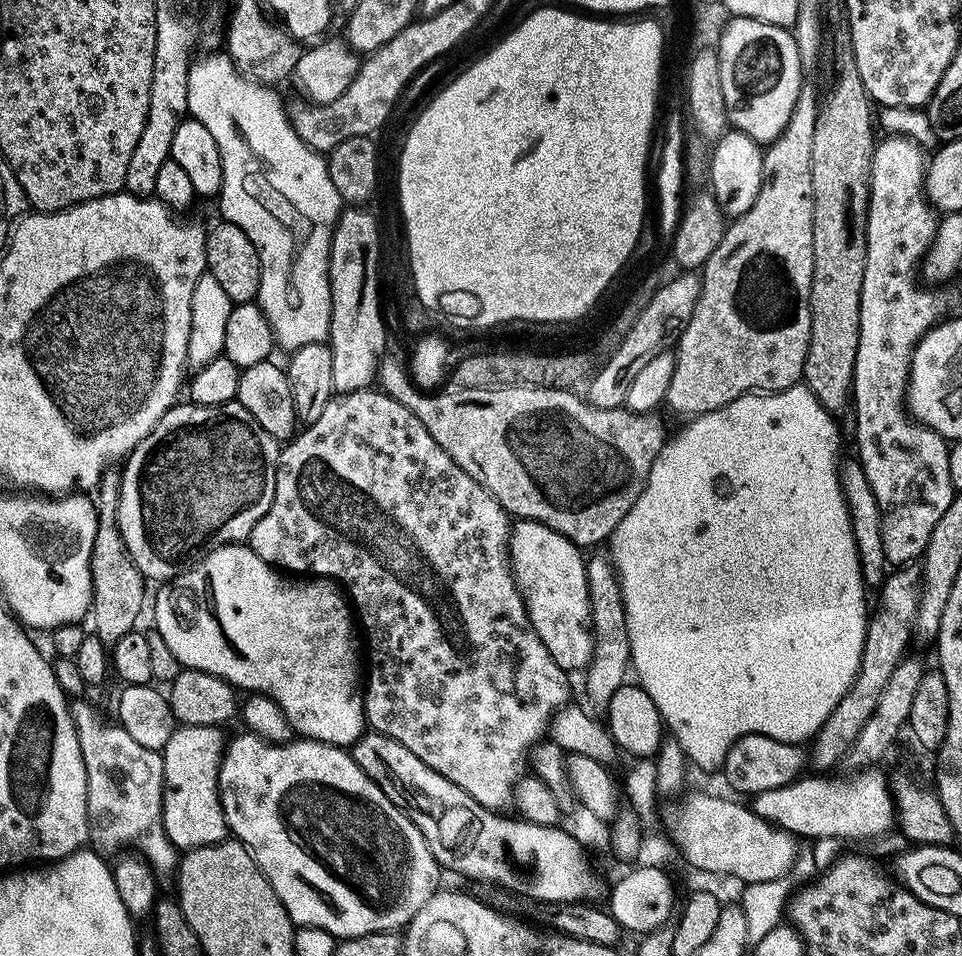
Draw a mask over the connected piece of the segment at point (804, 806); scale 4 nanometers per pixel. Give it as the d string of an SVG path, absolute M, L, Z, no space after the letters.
M876 766L866 768L852 774L849 780L827 780L824 774L805 775L778 790L755 793L750 807L758 818L796 838L821 836L832 840L837 836L840 840L868 840L890 831L898 820L889 777L884 777L880 770Z

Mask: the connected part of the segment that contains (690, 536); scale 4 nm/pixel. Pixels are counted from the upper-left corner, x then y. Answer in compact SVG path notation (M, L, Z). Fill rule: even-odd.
M803 383L795 384L793 388L787 388L781 392L740 396L734 402L727 404L725 408L707 412L705 416L695 417L691 422L685 423L688 425L673 440L671 437L665 443L663 450L658 454L658 458L650 470L650 478L646 482L646 486L642 490L638 502L634 502L634 506L626 514L626 518L622 518L622 522L618 522L618 526L613 530L610 537L610 545L612 544L610 559L612 565L616 567L617 576L620 577L620 589L622 590L622 598L626 606L626 626L628 627L630 650L632 651L631 667L634 669L634 676L636 672L635 679L644 687L646 694L650 694L650 698L654 698L654 706L658 706L660 716L664 719L667 731L678 740L678 745L684 751L687 759L693 765L696 763L700 768L719 769L724 763L730 746L734 746L734 742L738 738L749 736L750 734L762 734L763 736L769 736L787 744L803 745L805 742L811 741L816 733L819 732L821 726L826 722L826 718L830 718L834 706L838 706L838 702L844 697L848 687L856 681L856 672L860 669L860 659L862 658L862 650L864 649L864 635L868 629L870 612L869 609L864 609L866 585L861 576L860 556L856 550L855 538L851 530L848 506L844 500L843 490L840 488L838 459L836 460L835 423L837 424L837 421L834 419L832 413L827 412L823 408L818 398Z

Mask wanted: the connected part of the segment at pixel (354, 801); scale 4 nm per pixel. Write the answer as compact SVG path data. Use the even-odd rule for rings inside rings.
M249 730L242 732L241 736L236 736L233 740L231 737L224 749L224 761L220 763L220 805L229 833L252 852L262 874L273 886L277 898L289 912L289 918L294 925L321 928L337 938L361 936L371 932L390 932L407 926L414 914L418 914L418 910L422 910L422 906L426 906L428 899L438 891L439 884L436 883L442 875L442 869L437 864L426 838L422 838L418 826L414 826L414 822L406 818L404 811L394 806L394 802L390 802L386 794L382 794L379 786L356 765L352 755L343 747L307 738L296 738L286 744L270 744Z

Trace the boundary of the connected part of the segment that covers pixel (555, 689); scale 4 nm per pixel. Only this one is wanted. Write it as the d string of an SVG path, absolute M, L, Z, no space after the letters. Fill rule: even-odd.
M383 390L372 391L333 395L318 420L309 423L281 447L280 461L276 467L274 502L270 502L270 510L258 518L258 526L254 526L248 535L247 543L258 558L277 569L292 574L313 572L313 577L339 582L346 589L363 639L364 636L368 639L367 672L362 684L367 727L402 742L414 758L422 758L430 770L438 770L442 778L450 778L454 786L462 786L474 802L493 810L504 810L507 804L509 807L513 803L516 784L529 771L532 751L545 739L552 717L569 703L569 673L560 668L554 658L550 658L550 650L546 650L542 638L538 638L532 629L520 588L512 577L512 565L508 558L508 513L485 488L470 478L470 474L466 474L466 470L462 470L462 466L454 462L454 458L450 458L450 454L446 454L446 450L442 450L442 446L438 446L438 442L434 442L434 438L430 438L430 430L426 430L426 426L422 426L422 422L418 422L418 418L414 418L402 402L390 398Z

